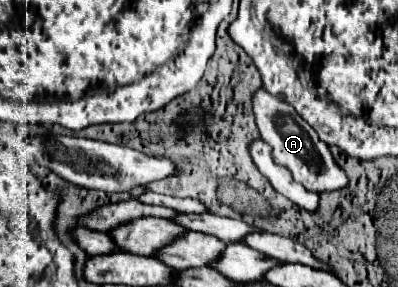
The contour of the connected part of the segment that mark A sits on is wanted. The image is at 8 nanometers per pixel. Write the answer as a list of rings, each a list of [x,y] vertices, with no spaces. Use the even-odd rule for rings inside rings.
[[[258,90],[254,94],[254,116],[260,128],[262,140],[272,148],[274,162],[288,168],[296,182],[300,182],[310,192],[334,192],[348,186],[346,172],[336,164],[326,142],[318,138],[318,134],[298,116],[296,110],[290,108],[284,100],[268,94],[266,90]]]

